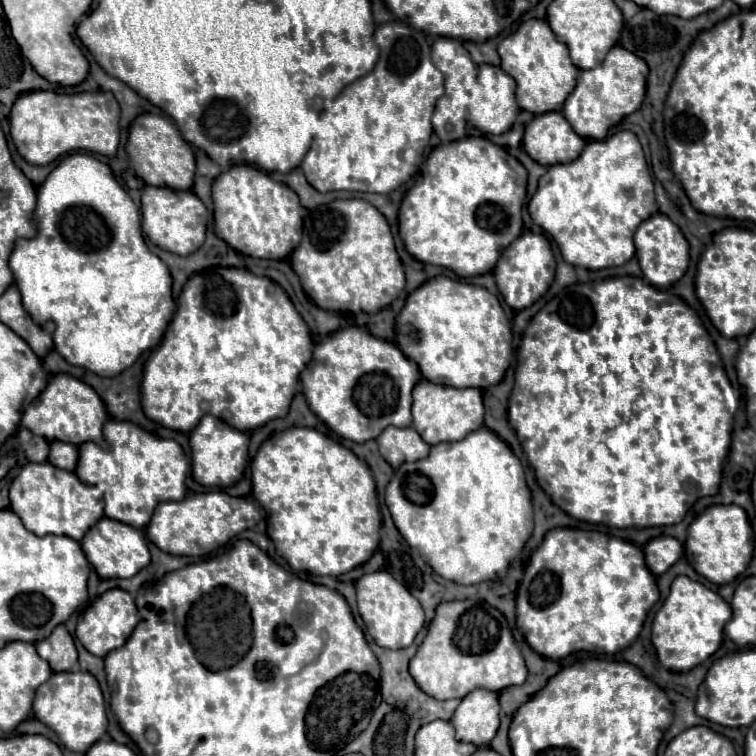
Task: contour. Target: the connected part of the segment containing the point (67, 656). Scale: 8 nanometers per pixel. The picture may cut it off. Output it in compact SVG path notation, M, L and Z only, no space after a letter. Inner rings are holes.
M58 625L50 637L36 643L36 651L46 659L52 671L74 671L78 667L78 653L72 635L64 625Z

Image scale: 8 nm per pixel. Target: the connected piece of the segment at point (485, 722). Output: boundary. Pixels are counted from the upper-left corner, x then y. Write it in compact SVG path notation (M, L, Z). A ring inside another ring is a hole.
M488 689L470 691L454 711L450 723L456 729L456 739L474 743L476 747L490 745L500 727L498 693Z

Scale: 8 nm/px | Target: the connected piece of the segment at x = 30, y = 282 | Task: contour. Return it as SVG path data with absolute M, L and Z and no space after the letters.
M86 153L66 155L56 165L56 169L46 177L46 181L38 187L38 203L36 203L36 209L34 209L32 223L36 227L36 235L32 239L18 239L16 241L16 247L10 255L10 269L14 273L14 283L22 293L22 305L26 307L26 311L30 311L30 317L38 325L44 325L48 321L52 321L56 325L56 329L52 333L54 347L68 363L84 367L84 369L88 369L88 371L92 371L100 377L114 377L114 375L122 373L124 369L128 369L140 357L142 351L154 349L160 343L160 339L162 339L162 335L164 335L164 331L166 331L166 327L168 327L168 323L174 315L174 309L176 309L174 299L172 299L172 277L168 273L168 267L160 261L160 257L154 255L146 247L146 241L144 241L142 229L140 229L138 207L134 205L130 195L124 191L124 187L116 181L110 165L106 165L106 163L102 163L96 157L86 155Z

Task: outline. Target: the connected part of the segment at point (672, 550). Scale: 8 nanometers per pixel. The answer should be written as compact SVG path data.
M668 535L654 537L644 545L646 565L650 567L650 571L654 575L660 575L680 559L682 551L684 551L684 547L682 547L682 543L678 539L668 537Z

